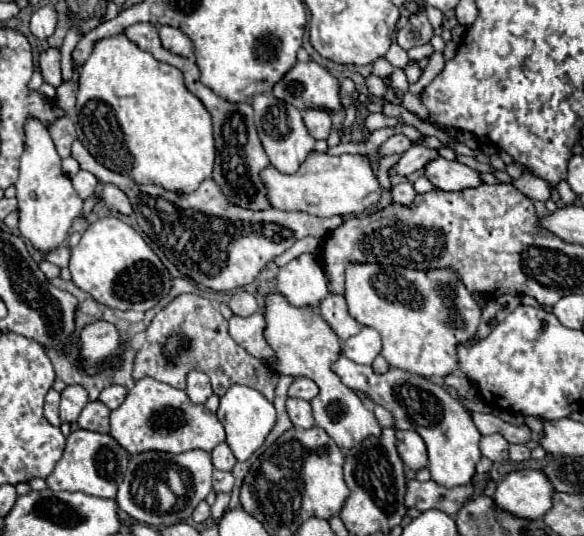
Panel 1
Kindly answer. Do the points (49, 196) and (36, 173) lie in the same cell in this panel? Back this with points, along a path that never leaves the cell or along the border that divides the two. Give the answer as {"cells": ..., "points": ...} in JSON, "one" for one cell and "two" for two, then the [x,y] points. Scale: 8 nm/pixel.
{"cells":"one","points":[[45,183]]}

